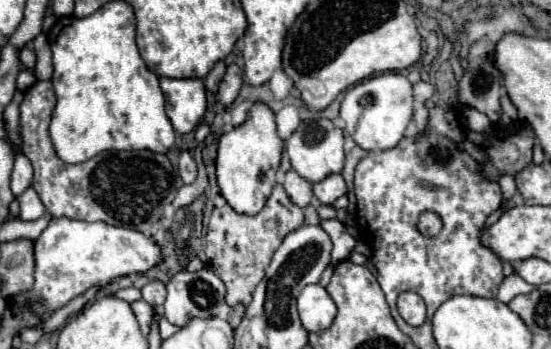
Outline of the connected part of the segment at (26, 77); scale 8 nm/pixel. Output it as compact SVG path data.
M21 70L17 75L17 88L25 91L35 83L35 75L29 70Z

